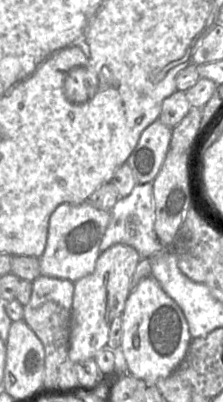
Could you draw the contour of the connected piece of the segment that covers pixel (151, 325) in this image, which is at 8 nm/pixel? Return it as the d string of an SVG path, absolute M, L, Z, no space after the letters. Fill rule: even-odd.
M147 276L129 293L121 316L120 349L127 373L144 380L147 385L154 385L159 378L168 376L178 366L191 342L183 311L153 276Z

